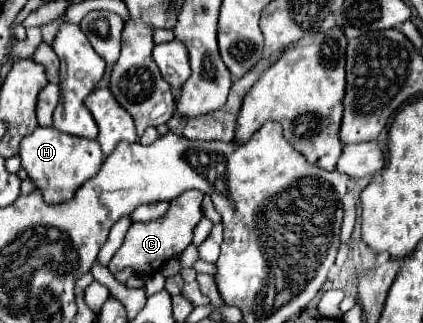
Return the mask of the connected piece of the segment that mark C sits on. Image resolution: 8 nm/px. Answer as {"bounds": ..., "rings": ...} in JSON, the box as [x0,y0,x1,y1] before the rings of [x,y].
{"bounds":[109,190,203,274],"rings":[[[187,190],[185,194],[169,202],[169,210],[159,220],[147,224],[131,224],[121,248],[115,252],[115,256],[109,262],[111,274],[117,274],[125,266],[131,266],[135,272],[141,274],[155,274],[173,254],[183,252],[183,238],[191,238],[195,226],[203,218],[201,200],[203,200],[203,192]]]}

